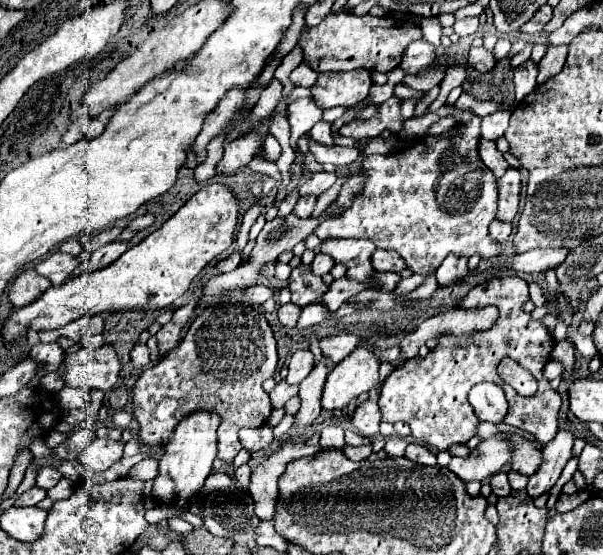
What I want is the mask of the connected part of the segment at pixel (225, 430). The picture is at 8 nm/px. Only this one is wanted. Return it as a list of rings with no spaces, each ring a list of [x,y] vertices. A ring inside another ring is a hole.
[[[219,303],[213,307],[207,307],[189,327],[183,341],[173,349],[173,355],[189,355],[189,367],[193,371],[209,371],[209,403],[213,403],[213,413],[221,417],[221,425],[217,429],[217,457],[231,465],[235,455],[241,451],[241,443],[237,437],[237,431],[241,427],[261,427],[267,423],[273,407],[269,395],[263,391],[263,381],[267,377],[275,375],[277,367],[277,343],[273,337],[273,331],[267,323],[267,319],[257,313],[247,303]]]

